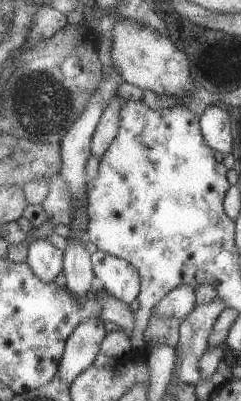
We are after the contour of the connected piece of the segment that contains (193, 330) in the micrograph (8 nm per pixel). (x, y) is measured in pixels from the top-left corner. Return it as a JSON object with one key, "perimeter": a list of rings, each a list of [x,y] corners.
{"perimeter":[[[217,296],[211,303],[197,304],[193,311],[182,319],[177,345],[180,358],[176,366],[181,385],[196,385],[200,380],[199,359],[208,349],[209,336],[225,308],[225,302]]]}

